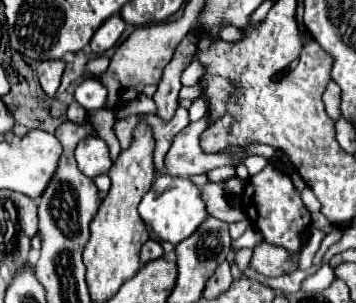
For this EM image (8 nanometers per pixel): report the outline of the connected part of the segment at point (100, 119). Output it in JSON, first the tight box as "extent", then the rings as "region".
{"extent":[87,110,121,160],"region":[[[87,110],[87,120],[93,124],[93,128],[97,130],[99,136],[103,136],[111,148],[111,158],[117,160],[121,146],[119,140],[113,134],[113,122],[115,122],[115,112],[107,112],[107,110]]]}

